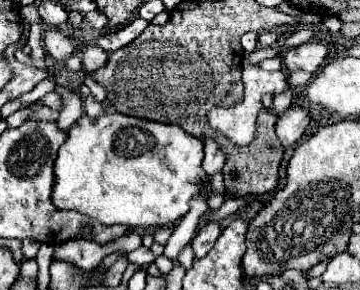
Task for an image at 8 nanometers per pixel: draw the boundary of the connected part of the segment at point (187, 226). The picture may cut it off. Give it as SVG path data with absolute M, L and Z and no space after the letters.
M194 199L192 211L186 213L186 215L180 219L180 223L174 227L174 231L172 231L172 235L170 235L168 245L164 247L164 255L166 255L168 259L178 257L178 253L182 251L182 247L192 241L192 237L194 237L194 233L196 233L196 227L198 227L198 223L200 223L200 219L202 219L202 213L204 213L206 209L208 209L208 205L206 205L204 199Z

